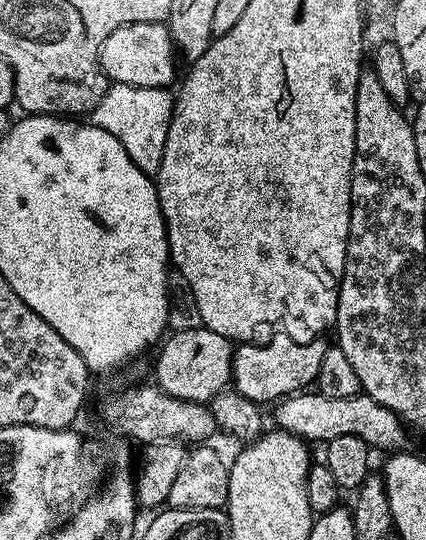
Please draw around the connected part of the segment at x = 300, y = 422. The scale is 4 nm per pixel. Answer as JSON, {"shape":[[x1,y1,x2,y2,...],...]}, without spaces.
{"shape":[[301,390,283,397,275,408,275,427,281,432,299,436,305,442,327,442,342,438,342,434,354,434,362,438,362,442,366,442,369,449,381,448,384,454,391,454,401,451,407,445,404,443,407,442,408,436,410,437,409,429,404,421,394,414,394,410,386,410,382,402,374,402,374,398,363,394,346,398,326,398,315,390]]}

